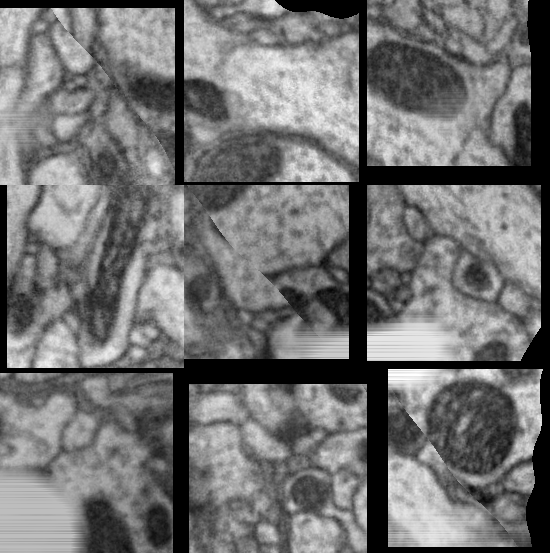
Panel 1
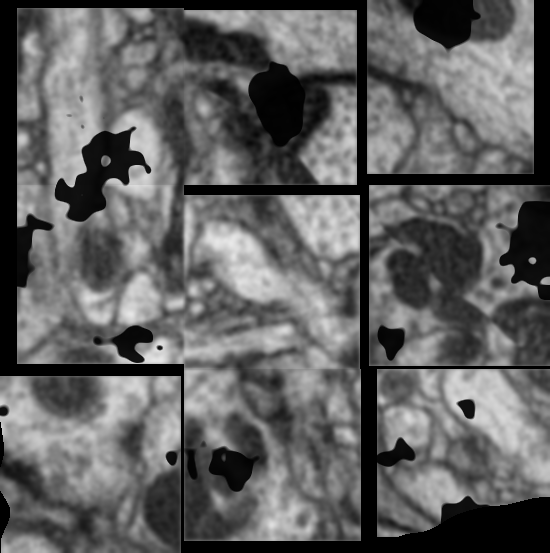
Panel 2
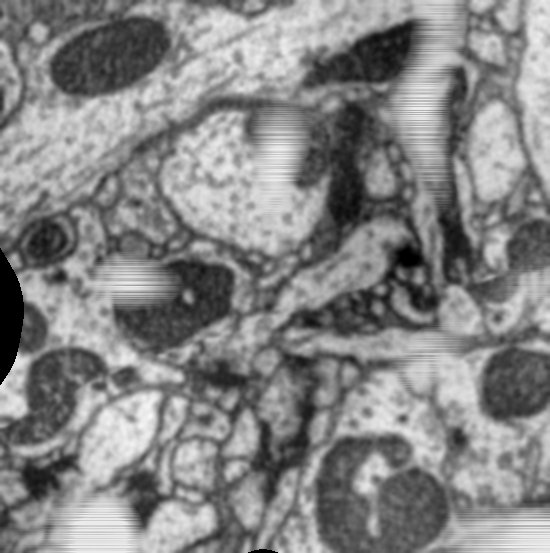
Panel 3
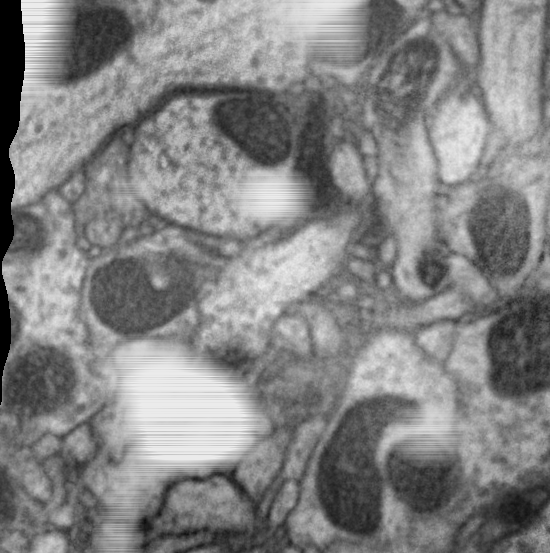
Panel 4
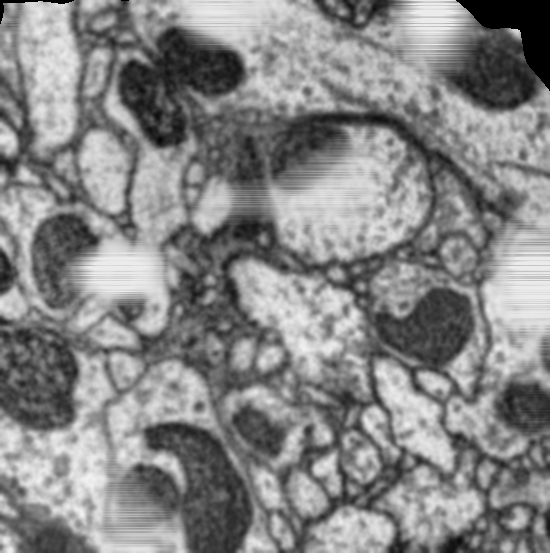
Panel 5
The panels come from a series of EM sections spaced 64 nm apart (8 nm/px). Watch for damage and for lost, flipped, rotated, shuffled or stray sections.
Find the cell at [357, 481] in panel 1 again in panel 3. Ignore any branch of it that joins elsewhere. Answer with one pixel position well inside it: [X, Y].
[173, 412]

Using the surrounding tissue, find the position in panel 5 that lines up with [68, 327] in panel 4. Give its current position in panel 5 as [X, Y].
[495, 355]

